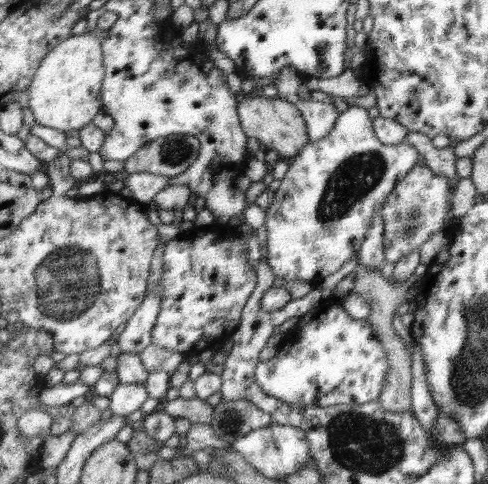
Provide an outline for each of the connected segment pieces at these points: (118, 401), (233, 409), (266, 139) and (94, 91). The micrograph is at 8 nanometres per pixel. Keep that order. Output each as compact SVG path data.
M121 383L110 398L110 407L114 414L127 417L138 412L146 404L148 396L149 388L146 383Z
M222 401L215 410L213 427L229 446L242 436L273 424L272 417L250 401Z
M260 93L250 94L241 98L238 108L246 134L257 138L266 151L276 150L281 159L292 160L311 142L301 110L285 99L266 98Z
M96 34L74 35L46 56L29 88L29 107L38 123L66 132L82 130L104 110L102 91L107 75L105 45Z

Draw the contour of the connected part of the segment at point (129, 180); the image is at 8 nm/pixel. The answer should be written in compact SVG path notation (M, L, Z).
M135 172L125 179L125 187L131 190L134 200L146 205L155 200L155 196L171 184L171 177L153 172Z

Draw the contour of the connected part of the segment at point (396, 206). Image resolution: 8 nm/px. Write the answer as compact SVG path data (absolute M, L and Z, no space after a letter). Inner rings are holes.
M428 165L414 166L406 177L401 178L380 208L383 221L383 245L385 262L398 262L402 257L420 248L432 232L446 226L448 212L448 180L434 174Z

